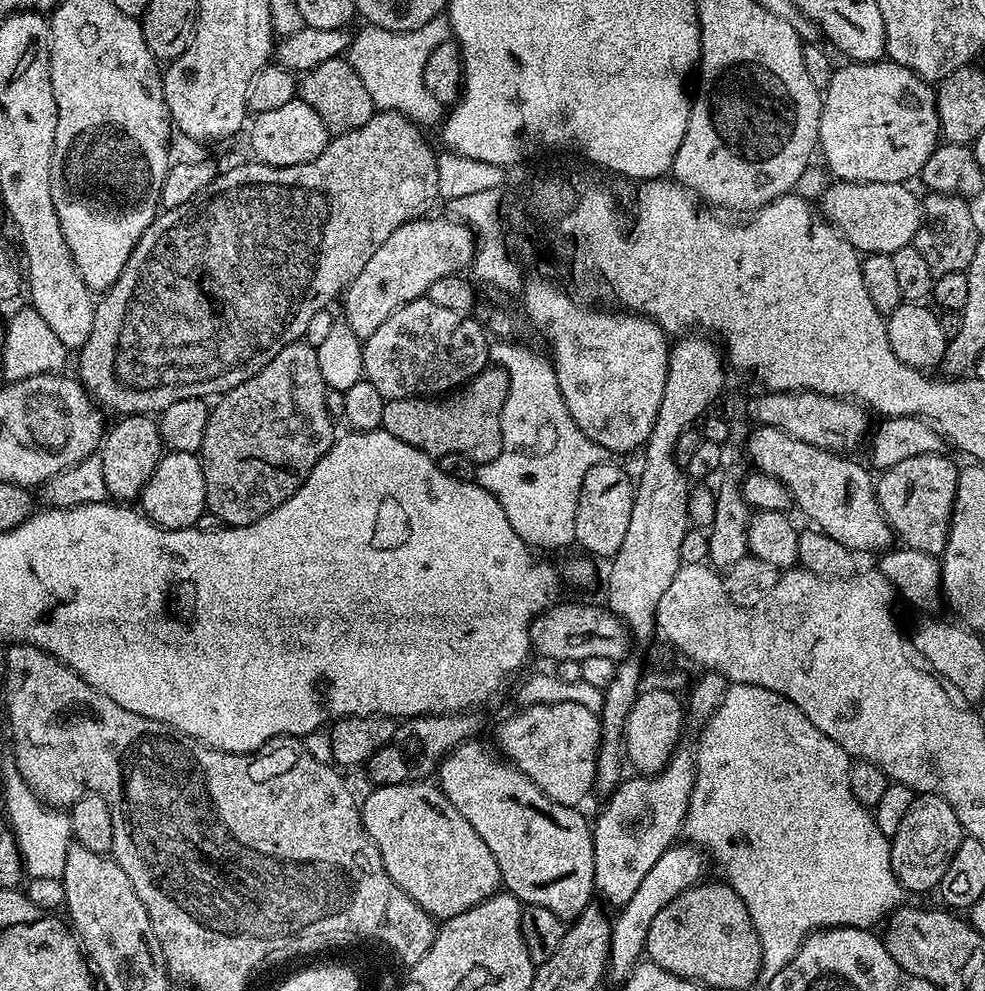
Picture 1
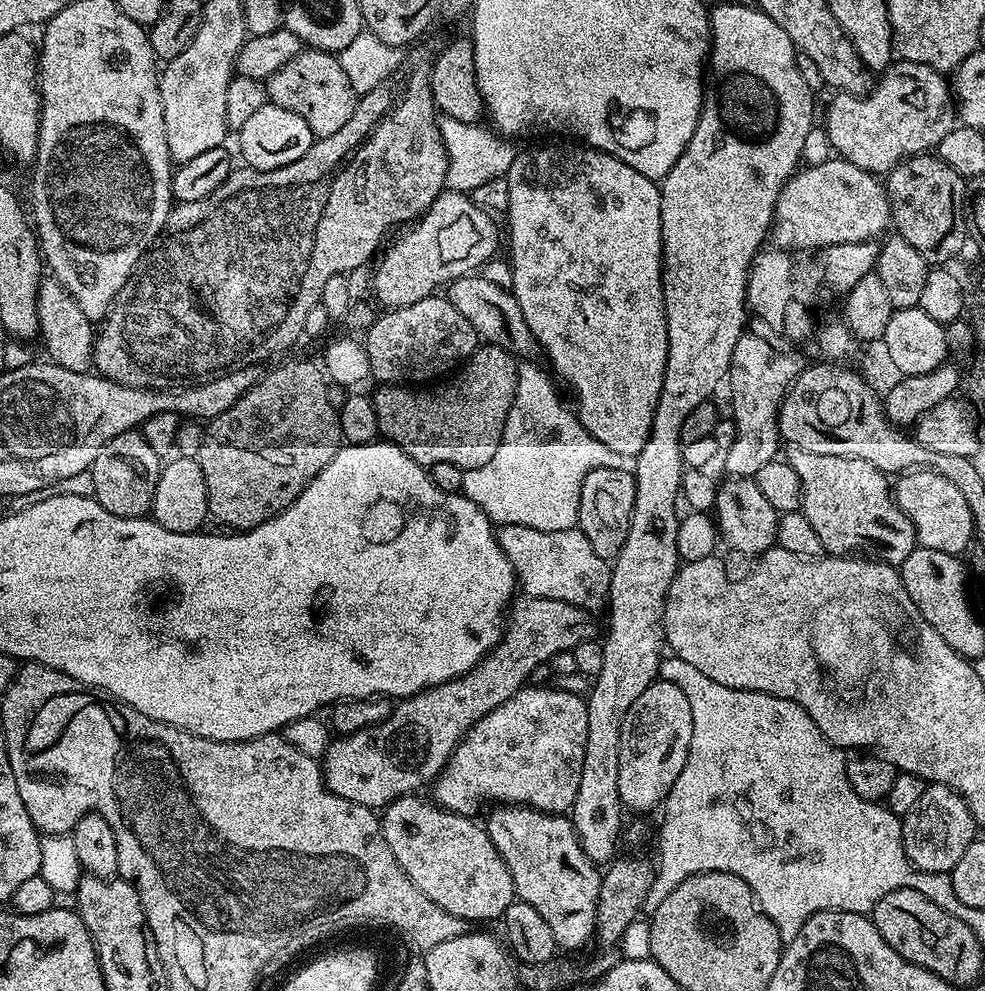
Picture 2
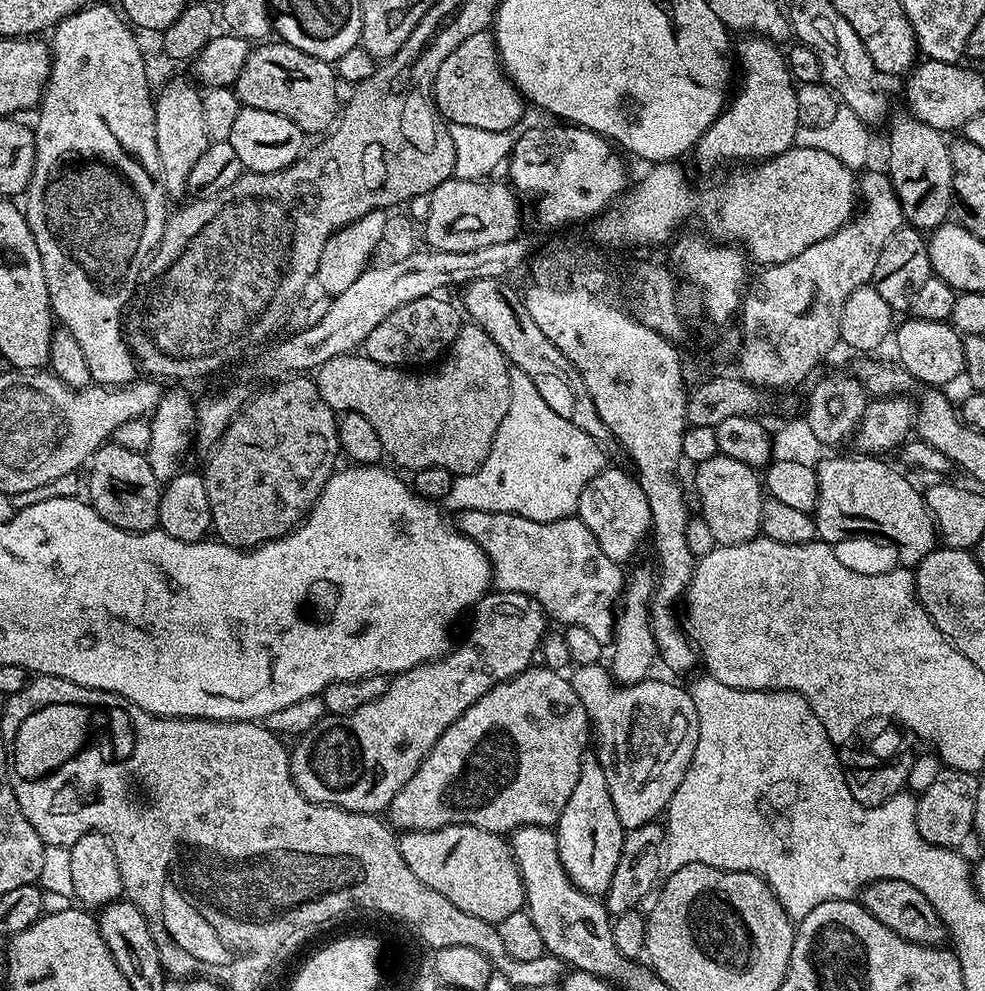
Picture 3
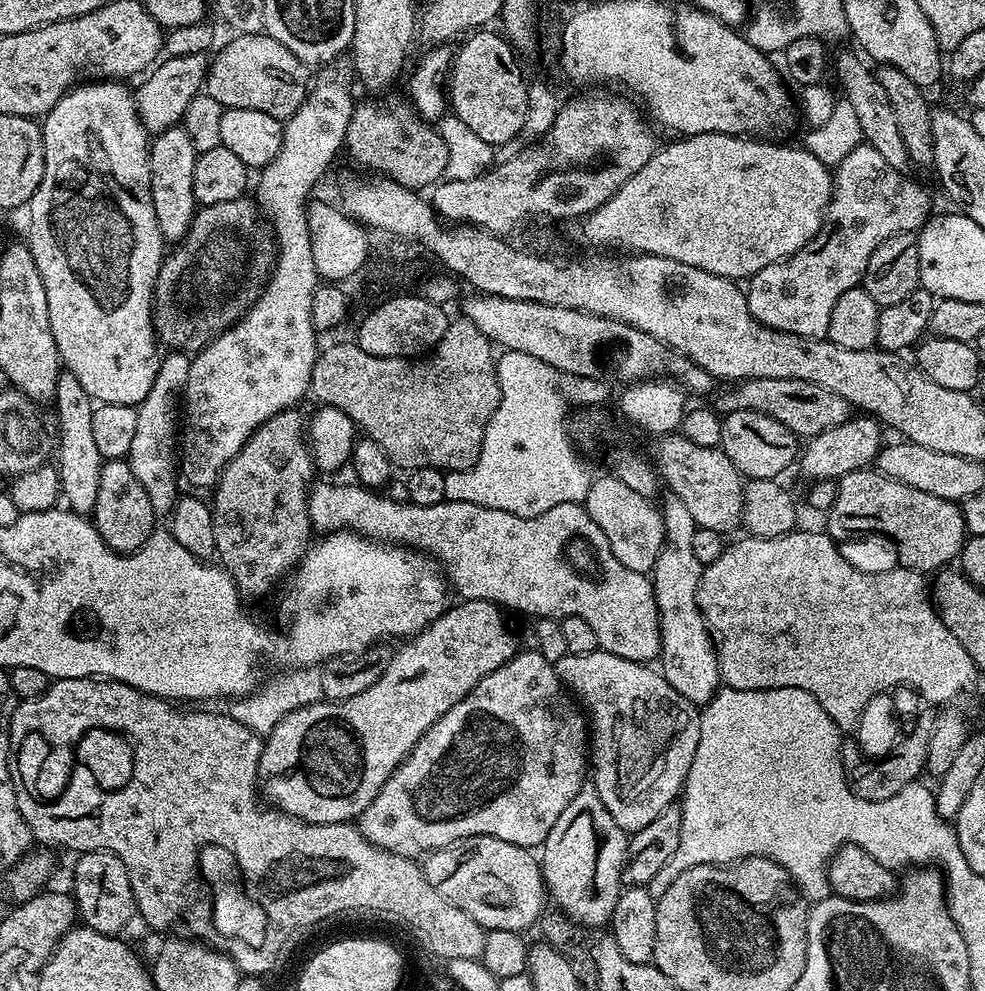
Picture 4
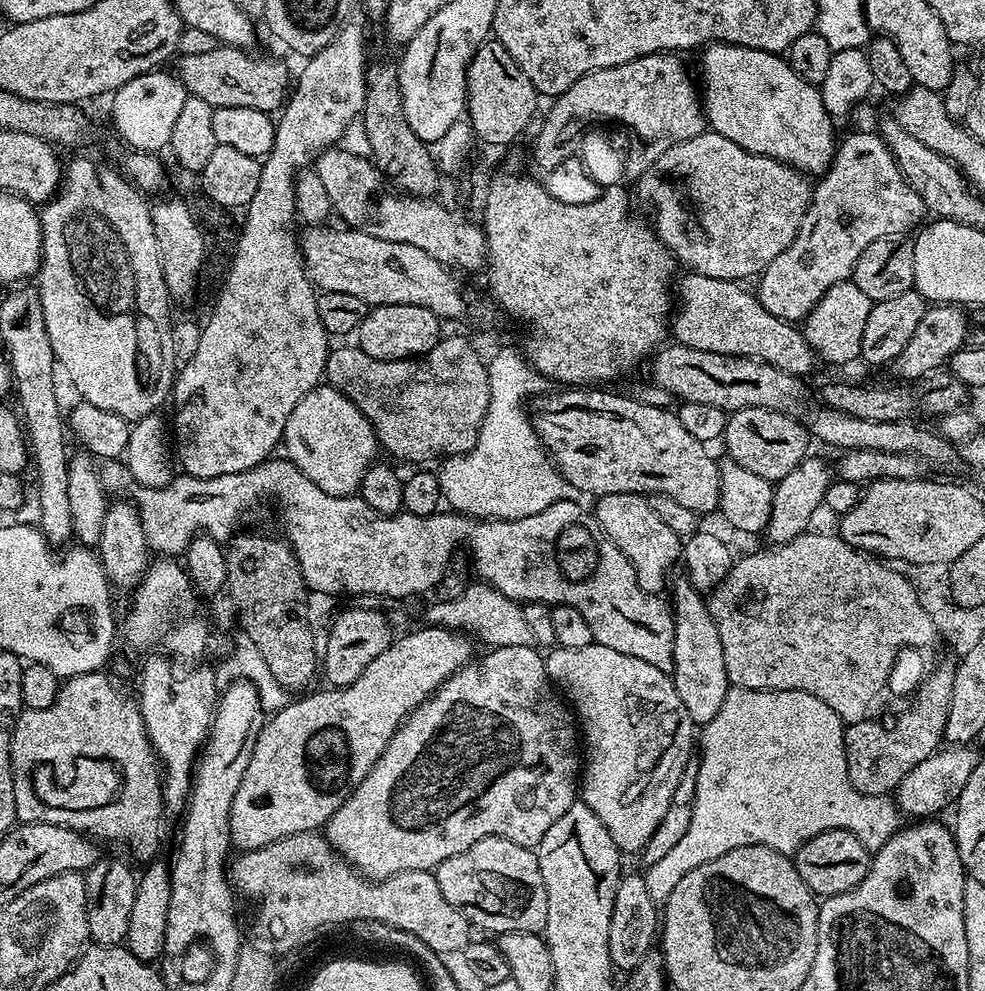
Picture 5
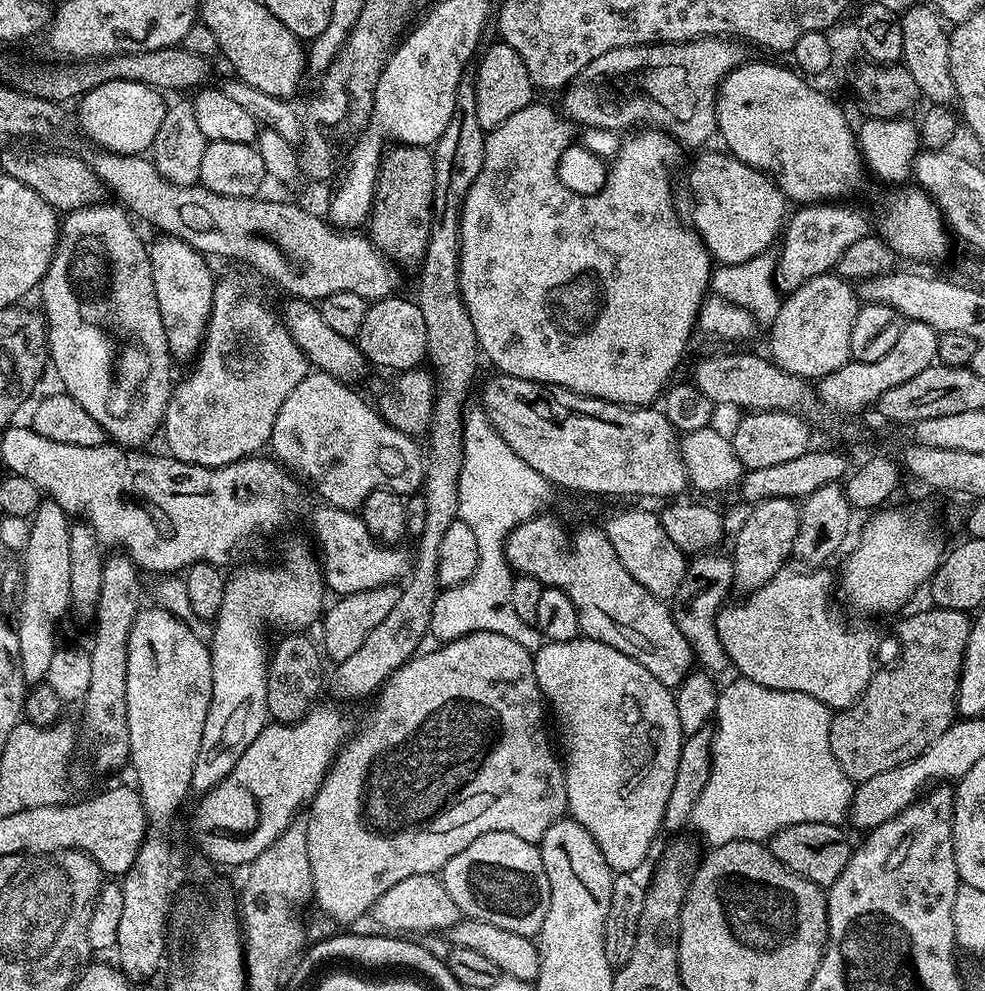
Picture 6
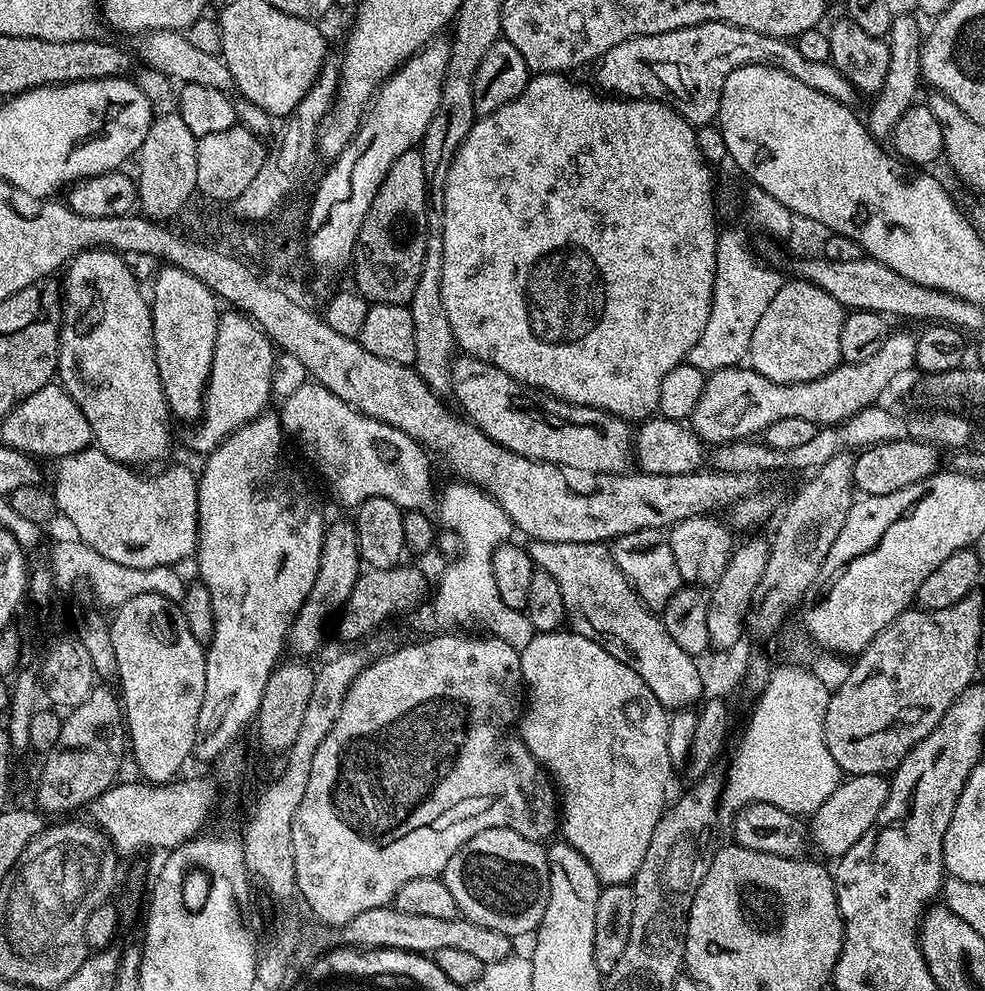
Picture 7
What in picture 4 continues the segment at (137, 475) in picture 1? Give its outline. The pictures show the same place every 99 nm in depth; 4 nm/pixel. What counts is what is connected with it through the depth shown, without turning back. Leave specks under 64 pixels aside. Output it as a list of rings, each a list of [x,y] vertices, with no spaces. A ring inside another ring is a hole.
[[[127,459],[104,461],[102,474],[98,478],[98,502],[94,502],[90,519],[96,525],[102,542],[106,542],[106,546],[114,551],[125,554],[143,548],[153,532],[157,531],[158,515],[151,506],[145,487],[134,476]]]

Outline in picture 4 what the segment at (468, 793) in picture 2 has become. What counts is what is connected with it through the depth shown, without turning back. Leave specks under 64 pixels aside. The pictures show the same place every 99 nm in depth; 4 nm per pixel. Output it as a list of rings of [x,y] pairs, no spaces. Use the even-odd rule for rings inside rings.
[[[517,651],[516,656],[510,658],[510,662],[506,662],[502,666],[498,666],[498,670],[486,674],[486,678],[482,678],[482,682],[478,682],[478,686],[474,690],[470,690],[470,694],[466,694],[457,704],[450,706],[450,710],[446,710],[446,714],[442,714],[442,718],[438,718],[438,722],[434,722],[434,726],[430,726],[430,730],[426,730],[426,734],[422,734],[422,738],[414,746],[411,754],[398,765],[394,770],[394,774],[390,774],[390,778],[384,783],[382,790],[374,798],[374,802],[370,802],[370,806],[366,806],[364,813],[358,817],[358,827],[370,843],[387,852],[393,852],[399,856],[407,856],[409,858],[423,858],[429,852],[436,852],[439,848],[445,848],[454,842],[465,840],[471,836],[502,838],[502,842],[510,842],[514,846],[522,846],[529,850],[539,849],[543,845],[545,838],[550,834],[550,830],[554,830],[554,822],[558,822],[558,817],[562,815],[562,810],[566,810],[566,806],[570,806],[574,794],[578,794],[581,788],[585,787],[586,716],[578,707],[577,701],[566,691],[565,685],[558,678],[554,665],[546,658],[542,658],[540,651],[531,651]],[[474,774],[476,774],[476,778],[488,778],[488,780],[478,780],[478,782],[488,782],[490,786],[486,784],[478,792],[468,790],[470,792],[468,796],[474,796],[474,794],[482,796],[482,792],[492,792],[494,794],[494,792],[500,790],[498,798],[488,808],[472,810],[474,814],[470,812],[470,816],[474,816],[476,820],[428,820],[428,810],[434,810],[434,796],[458,794],[458,782],[474,782]]]

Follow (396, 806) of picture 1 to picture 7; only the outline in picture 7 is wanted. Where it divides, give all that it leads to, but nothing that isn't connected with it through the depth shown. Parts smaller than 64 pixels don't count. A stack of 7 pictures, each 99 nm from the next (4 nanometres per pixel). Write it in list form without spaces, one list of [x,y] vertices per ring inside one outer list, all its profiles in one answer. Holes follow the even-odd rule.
[[[509,828],[482,830],[450,858],[442,879],[450,894],[454,894],[459,915],[519,938],[527,932],[535,933],[546,914],[550,894],[548,850],[543,843],[522,838],[522,834]]]

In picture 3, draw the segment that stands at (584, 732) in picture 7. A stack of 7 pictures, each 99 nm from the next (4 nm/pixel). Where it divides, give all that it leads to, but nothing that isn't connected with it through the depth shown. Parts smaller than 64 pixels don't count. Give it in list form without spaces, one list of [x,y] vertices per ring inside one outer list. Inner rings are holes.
[[[603,663],[582,664],[575,671],[576,673],[571,673],[570,679],[578,698],[582,698],[582,706],[586,706],[588,711],[594,729],[594,744],[595,747],[596,744],[600,747],[598,759],[606,770],[610,798],[614,802],[614,810],[618,810],[622,826],[625,830],[631,830],[653,823],[659,817],[656,815],[659,812],[661,815],[667,809],[670,798],[674,798],[674,790],[678,790],[678,782],[682,782],[698,746],[698,710],[692,712],[694,704],[688,704],[688,699],[692,697],[691,691],[687,687],[679,688],[668,680],[655,678],[623,686],[612,682],[604,684],[606,668]]]

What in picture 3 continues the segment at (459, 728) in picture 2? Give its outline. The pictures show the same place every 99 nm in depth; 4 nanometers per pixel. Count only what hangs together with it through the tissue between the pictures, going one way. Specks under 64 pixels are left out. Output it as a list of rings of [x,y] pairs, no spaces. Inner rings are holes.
[[[490,590],[476,603],[475,612],[476,621],[464,644],[457,648],[455,645],[439,660],[419,664],[409,672],[391,677],[380,699],[366,702],[366,706],[358,706],[358,710],[344,716],[325,715],[299,737],[301,740],[296,745],[291,745],[288,758],[290,774],[305,798],[315,804],[329,804],[347,812],[383,813],[398,790],[402,790],[402,786],[414,778],[438,738],[442,738],[442,734],[461,714],[470,710],[470,706],[474,706],[474,702],[478,702],[478,698],[482,698],[482,694],[494,686],[505,684],[510,678],[533,667],[540,642],[550,624],[538,601],[521,592]]]

